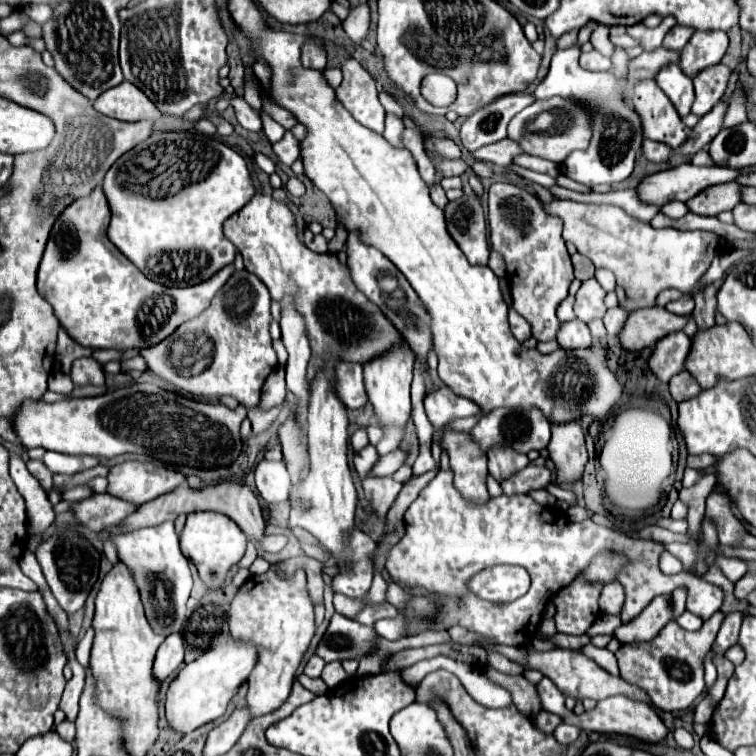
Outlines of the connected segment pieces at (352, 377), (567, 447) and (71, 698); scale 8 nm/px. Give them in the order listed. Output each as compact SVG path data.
M337 363L337 379L335 379L335 391L339 399L349 409L363 407L367 399L365 383L363 383L363 367L357 363Z
M571 421L565 425L551 425L551 441L549 441L549 455L557 469L557 483L577 483L583 477L583 467L587 463L587 449L585 449L585 435L579 421Z
M73 661L69 665L73 669L73 679L65 686L59 709L65 713L65 717L69 721L75 721L79 712L79 697L81 697L83 685L85 685L85 669L77 661Z

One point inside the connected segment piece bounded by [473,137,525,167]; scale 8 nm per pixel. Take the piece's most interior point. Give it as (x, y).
(502, 153)

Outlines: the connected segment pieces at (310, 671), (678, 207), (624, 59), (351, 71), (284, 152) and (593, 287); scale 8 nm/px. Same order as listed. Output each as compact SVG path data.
M313 655L309 661L307 661L307 665L305 665L305 675L307 677L319 677L321 675L321 671L323 671L323 667L325 667L325 661L321 659L321 657L317 657L317 655Z
M671 201L671 203L665 203L665 205L659 209L659 213L667 215L667 217L671 217L671 219L679 219L679 217L683 217L683 215L687 213L687 207L685 207L685 203L681 203L681 201Z
M613 47L611 61L613 61L613 75L621 81L627 81L627 65L629 65L627 51L623 47Z
M347 59L341 65L343 83L335 89L337 99L351 111L351 115L365 127L383 133L385 109L379 103L375 79L371 73L355 59Z
M285 131L283 139L273 145L273 151L277 153L277 157L283 165L291 165L299 157L299 141L295 139L293 133Z
M593 277L585 279L581 283L581 289L575 295L575 305L573 305L575 315L585 323L589 323L595 317L603 317L605 309L607 309L603 303L603 297L605 297L605 291L597 283L597 279L593 279Z

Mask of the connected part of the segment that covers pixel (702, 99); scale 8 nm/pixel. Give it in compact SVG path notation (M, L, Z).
M717 63L715 67L705 67L703 71L699 71L699 75L693 77L695 103L693 103L691 113L701 117L707 111L711 111L713 105L719 103L721 97L725 95L731 73L733 71L723 63Z

